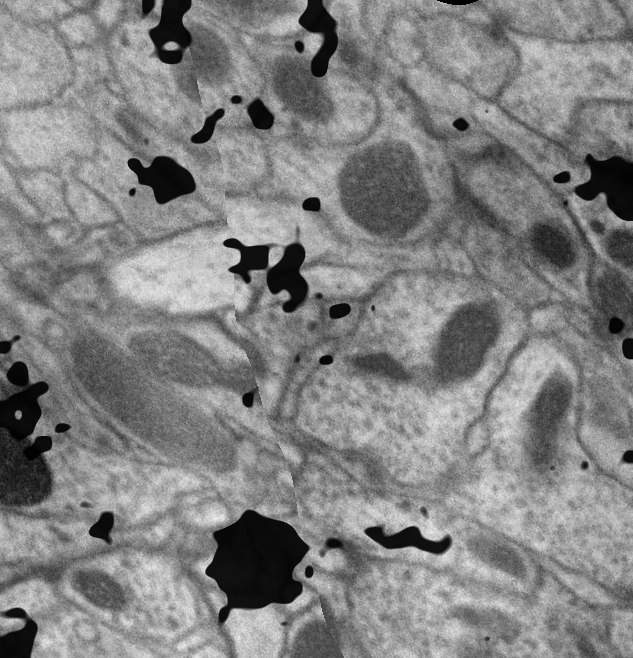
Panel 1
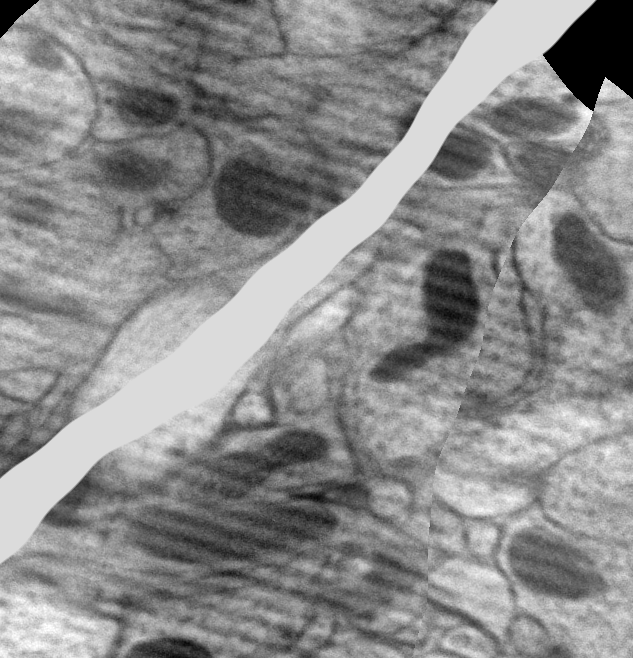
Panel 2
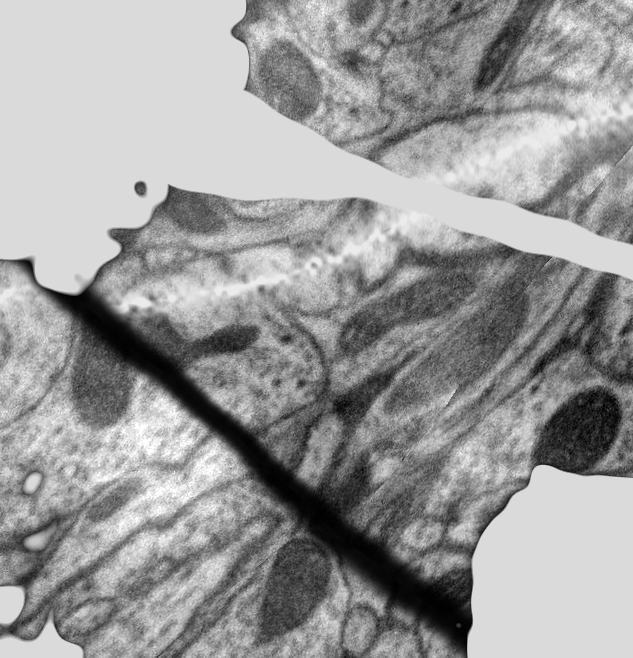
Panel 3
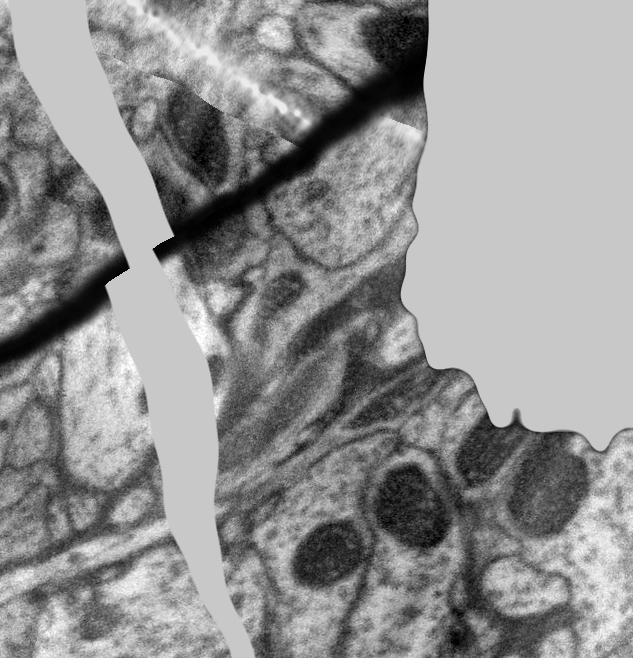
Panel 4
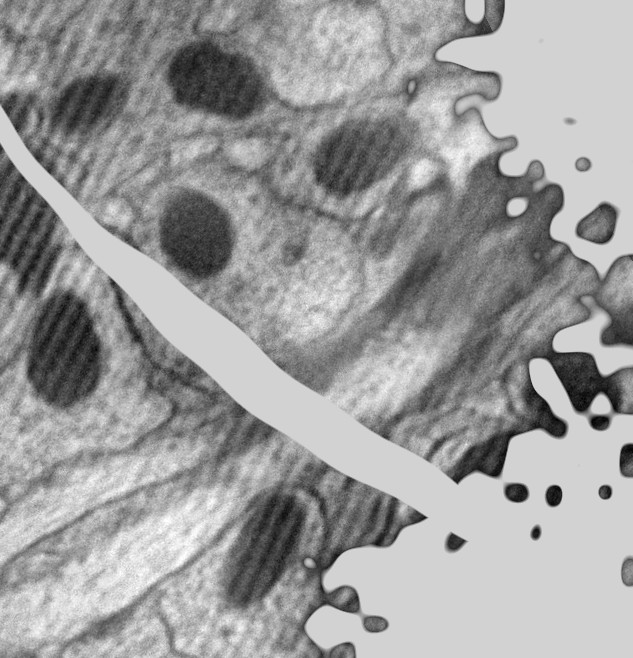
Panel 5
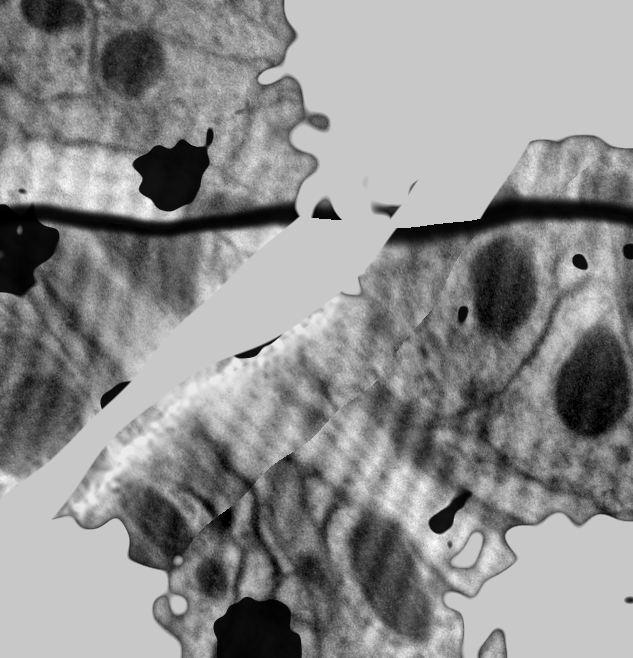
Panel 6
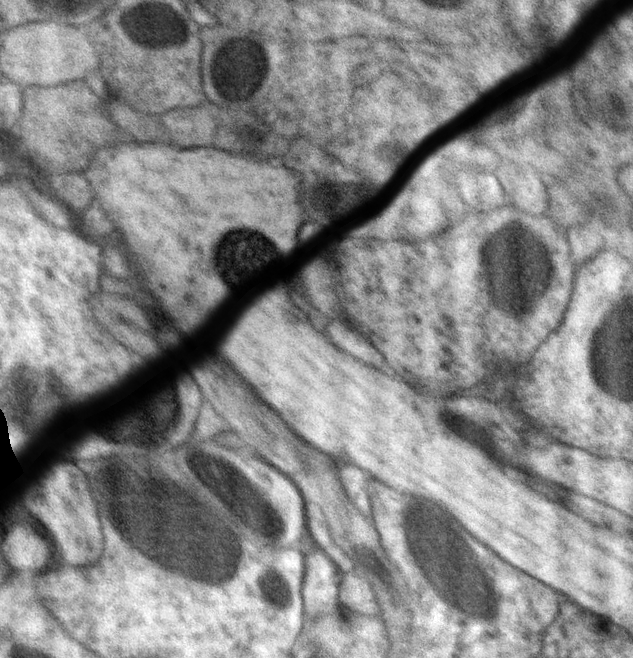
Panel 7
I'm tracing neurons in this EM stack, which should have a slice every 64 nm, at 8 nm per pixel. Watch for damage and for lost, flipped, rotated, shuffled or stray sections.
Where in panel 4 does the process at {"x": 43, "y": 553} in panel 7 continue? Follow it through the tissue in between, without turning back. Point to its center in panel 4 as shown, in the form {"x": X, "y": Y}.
{"x": 557, "y": 650}

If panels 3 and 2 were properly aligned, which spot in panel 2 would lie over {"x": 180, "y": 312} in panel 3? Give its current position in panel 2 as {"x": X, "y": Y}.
{"x": 411, "y": 314}

